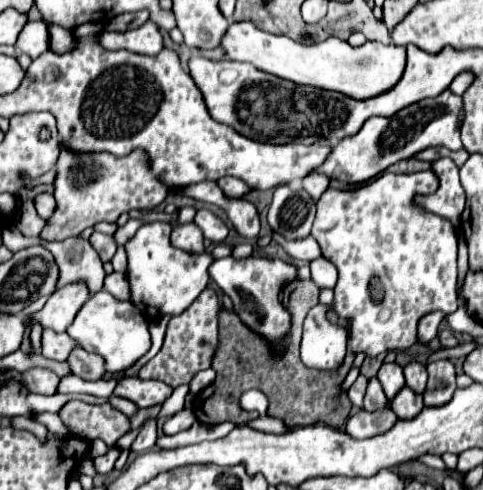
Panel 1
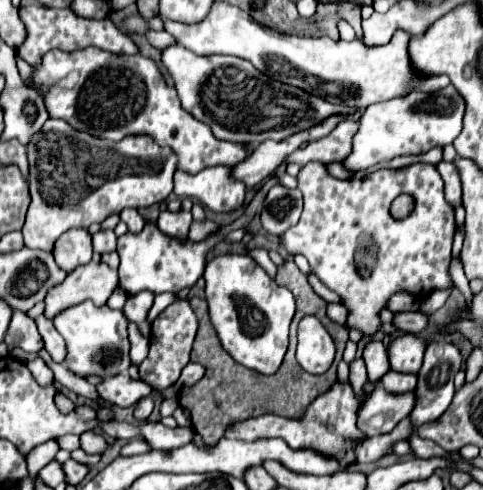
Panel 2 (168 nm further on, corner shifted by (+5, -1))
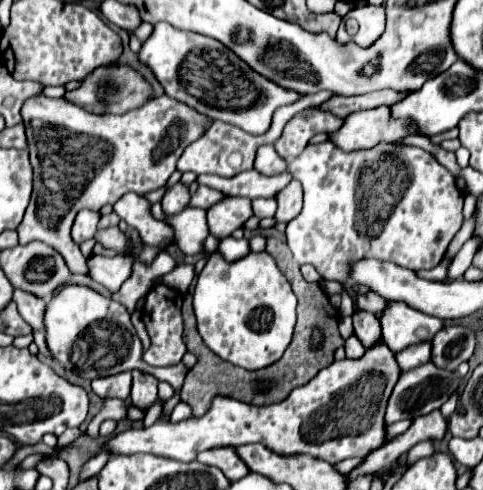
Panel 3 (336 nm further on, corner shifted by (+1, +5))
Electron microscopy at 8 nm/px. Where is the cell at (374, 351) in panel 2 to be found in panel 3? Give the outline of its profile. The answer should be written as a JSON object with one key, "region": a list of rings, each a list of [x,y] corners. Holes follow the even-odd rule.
{"region":[[[355,310],[353,328],[355,328],[355,336],[365,344],[365,348],[371,348],[371,344],[381,340],[381,324],[379,324],[377,316],[371,312]]]}

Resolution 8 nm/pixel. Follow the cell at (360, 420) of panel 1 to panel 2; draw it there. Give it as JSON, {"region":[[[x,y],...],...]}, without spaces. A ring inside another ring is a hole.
{"region":[[[381,384],[367,394],[357,414],[357,428],[365,436],[391,432],[399,420],[407,418],[413,410],[413,394],[389,394]]]}

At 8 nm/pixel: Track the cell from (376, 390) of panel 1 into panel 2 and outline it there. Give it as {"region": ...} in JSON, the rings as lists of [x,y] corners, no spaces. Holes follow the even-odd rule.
{"region":[[[353,360],[353,362],[349,364],[349,368],[351,368],[349,382],[351,382],[351,386],[353,386],[355,394],[357,394],[357,396],[365,394],[365,384],[369,382],[369,378],[367,378],[367,368],[365,368],[365,362],[363,362],[363,360]]]}

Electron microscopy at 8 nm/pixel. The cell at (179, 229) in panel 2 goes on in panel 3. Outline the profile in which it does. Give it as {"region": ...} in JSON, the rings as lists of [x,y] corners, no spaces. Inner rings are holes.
{"region":[[[181,182],[173,184],[171,188],[167,188],[165,196],[161,198],[161,206],[163,206],[163,212],[165,214],[177,214],[181,212],[183,208],[187,208],[187,202],[189,202],[189,188]]]}

